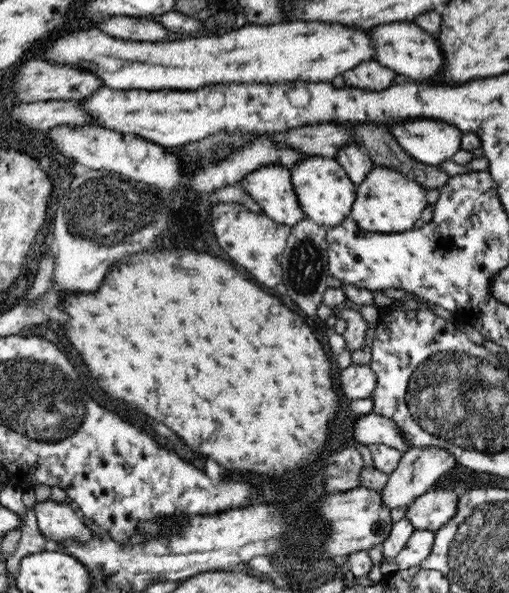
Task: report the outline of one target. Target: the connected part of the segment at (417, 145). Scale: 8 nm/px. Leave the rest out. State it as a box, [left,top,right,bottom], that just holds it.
[388,119,463,166]

